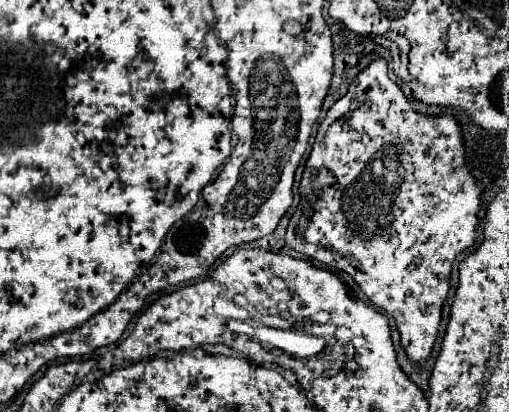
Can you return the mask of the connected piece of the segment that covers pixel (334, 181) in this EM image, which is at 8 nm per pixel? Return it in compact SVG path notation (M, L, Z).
M375 57L353 79L353 83L349 85L347 95L341 97L329 109L327 117L321 121L321 125L317 129L313 149L311 149L311 155L309 155L305 171L303 171L299 193L301 193L301 203L299 203L297 211L293 213L293 217L289 221L287 235L285 235L287 245L291 249L295 249L297 253L305 255L305 257L311 257L315 261L321 261L321 263L333 267L333 269L343 269L345 273L349 273L373 305L377 305L387 315L393 315L393 319L397 323L397 331L401 335L401 347L407 353L407 359L413 365L423 365L429 359L429 355L433 351L433 343L437 339L437 331L439 331L439 323L441 323L441 311L443 311L449 287L451 287L449 285L449 275L451 275L453 261L465 249L473 247L475 237L477 237L477 227L479 227L479 209L481 209L481 203L483 203L481 201L483 187L477 183L475 175L465 167L465 141L463 141L461 123L451 115L423 115L423 113L415 111L411 101L399 89L399 85L389 79L385 57Z

